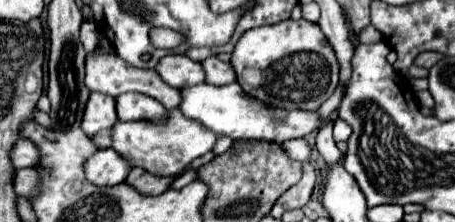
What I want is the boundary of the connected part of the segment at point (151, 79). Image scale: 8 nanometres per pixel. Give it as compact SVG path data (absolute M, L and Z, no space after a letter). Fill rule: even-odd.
M115 51L109 53L89 53L85 59L85 85L89 87L89 91L99 91L105 95L123 95L129 91L135 93L143 93L149 95L153 99L157 99L159 103L163 103L167 109L175 109L181 103L181 93L175 87L169 87L161 81L161 77L157 77L155 71L149 69L135 69L133 65L125 63Z

